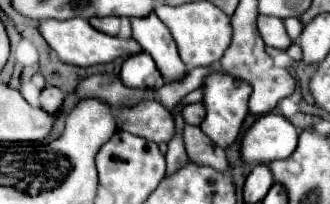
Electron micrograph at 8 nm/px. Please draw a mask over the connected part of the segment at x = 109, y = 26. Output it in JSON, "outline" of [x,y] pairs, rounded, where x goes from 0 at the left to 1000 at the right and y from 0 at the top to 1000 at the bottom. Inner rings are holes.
{"outline":[[[285,78],[279,98],[273,98],[273,118],[291,137],[291,147],[309,147],[315,167],[358,167],[358,147],[364,147],[364,88],[352,88],[352,78],[327,78],[327,88],[297,88],[297,78]]]}

